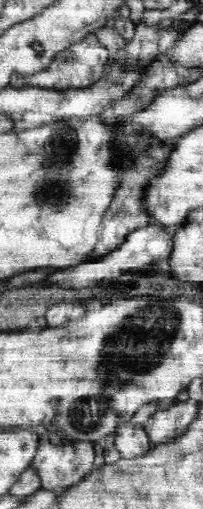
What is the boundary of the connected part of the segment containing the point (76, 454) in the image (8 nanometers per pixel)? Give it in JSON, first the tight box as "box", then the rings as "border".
{"box":[29,439,94,490],"border":[[[45,439],[29,467],[37,472],[41,490],[62,490],[79,483],[91,473],[94,459],[91,440],[73,440],[68,445],[54,445]]]}

